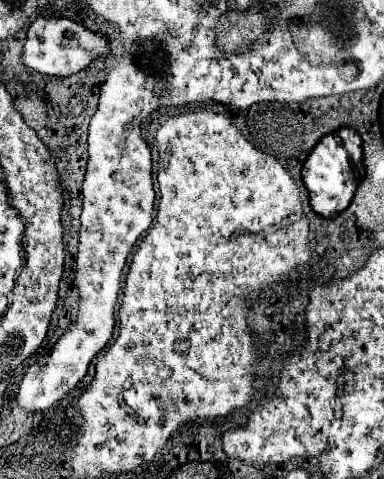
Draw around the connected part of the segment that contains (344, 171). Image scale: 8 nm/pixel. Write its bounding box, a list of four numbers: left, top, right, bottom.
[302,128,366,218]

